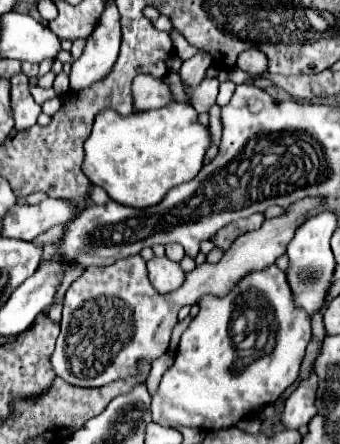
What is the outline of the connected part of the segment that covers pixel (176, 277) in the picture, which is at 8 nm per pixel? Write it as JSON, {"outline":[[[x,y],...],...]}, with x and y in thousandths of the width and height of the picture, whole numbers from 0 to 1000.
{"outline":[[[450,577],[432,590],[432,608],[438,608],[444,640],[474,662],[491,662],[491,658],[521,653],[532,644],[532,635],[544,631],[544,613],[532,608],[526,590],[497,586],[491,577]]]}

